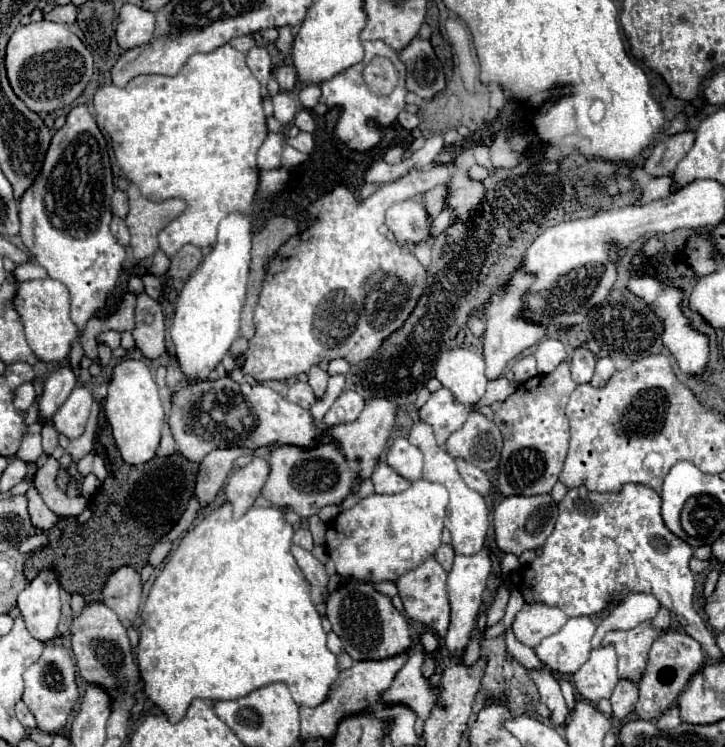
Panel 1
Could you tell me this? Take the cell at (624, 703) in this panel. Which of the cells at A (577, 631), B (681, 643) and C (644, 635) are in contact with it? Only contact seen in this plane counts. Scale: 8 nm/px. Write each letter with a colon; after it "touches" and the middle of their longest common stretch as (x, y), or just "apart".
A: apart
B: touches (636, 700)
C: touches (630, 681)

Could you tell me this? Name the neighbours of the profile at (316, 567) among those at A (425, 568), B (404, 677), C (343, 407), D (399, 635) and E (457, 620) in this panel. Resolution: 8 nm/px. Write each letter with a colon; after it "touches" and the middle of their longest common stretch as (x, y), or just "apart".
A: apart
B: apart
C: apart
D: touches (325, 605)
E: apart

